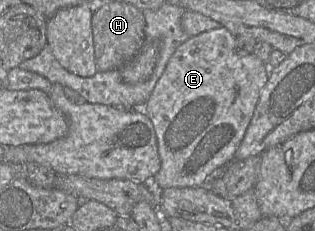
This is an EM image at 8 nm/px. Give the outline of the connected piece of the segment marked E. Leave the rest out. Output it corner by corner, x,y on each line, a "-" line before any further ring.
223,26
209,30
190,37
182,43
170,57
162,76
157,81
148,101
142,107
143,111
153,123
158,153
161,160
161,168
152,179
152,185
158,190
166,188
199,187
208,185
213,175
222,170
234,159
235,152
244,138
246,130
254,114
255,108
260,98
261,91
266,85
270,74
268,65
260,60
253,53
246,56
239,56
236,52
236,36

